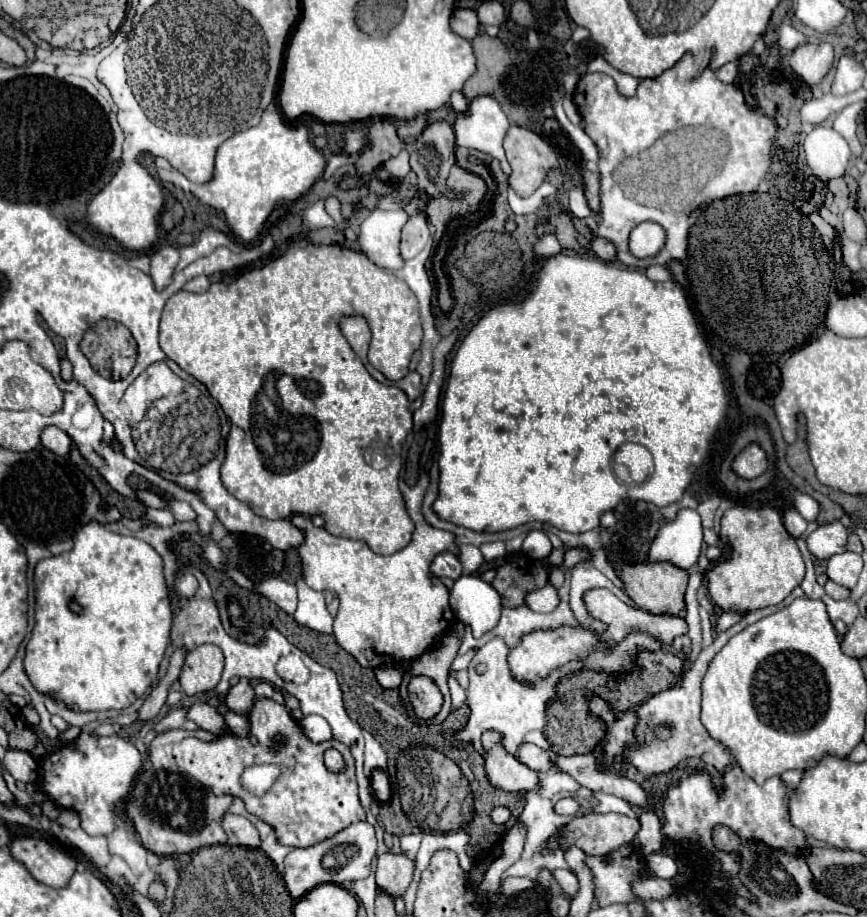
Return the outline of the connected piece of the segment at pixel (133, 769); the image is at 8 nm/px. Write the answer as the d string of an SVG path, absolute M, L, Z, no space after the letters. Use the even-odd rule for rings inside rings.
M80 733L74 747L66 745L60 751L46 755L40 763L40 779L44 793L64 809L78 811L82 829L90 835L108 835L116 827L116 805L130 793L134 777L142 765L138 749L118 735L94 737Z

